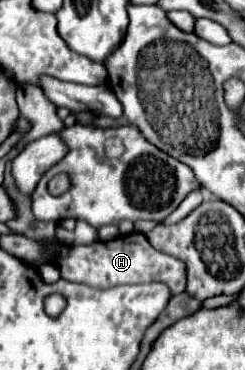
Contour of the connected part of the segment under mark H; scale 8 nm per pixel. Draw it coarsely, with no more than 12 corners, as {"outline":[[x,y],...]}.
{"outline":[[143,233],[69,247],[61,277],[107,289],[187,287],[183,261]]}

